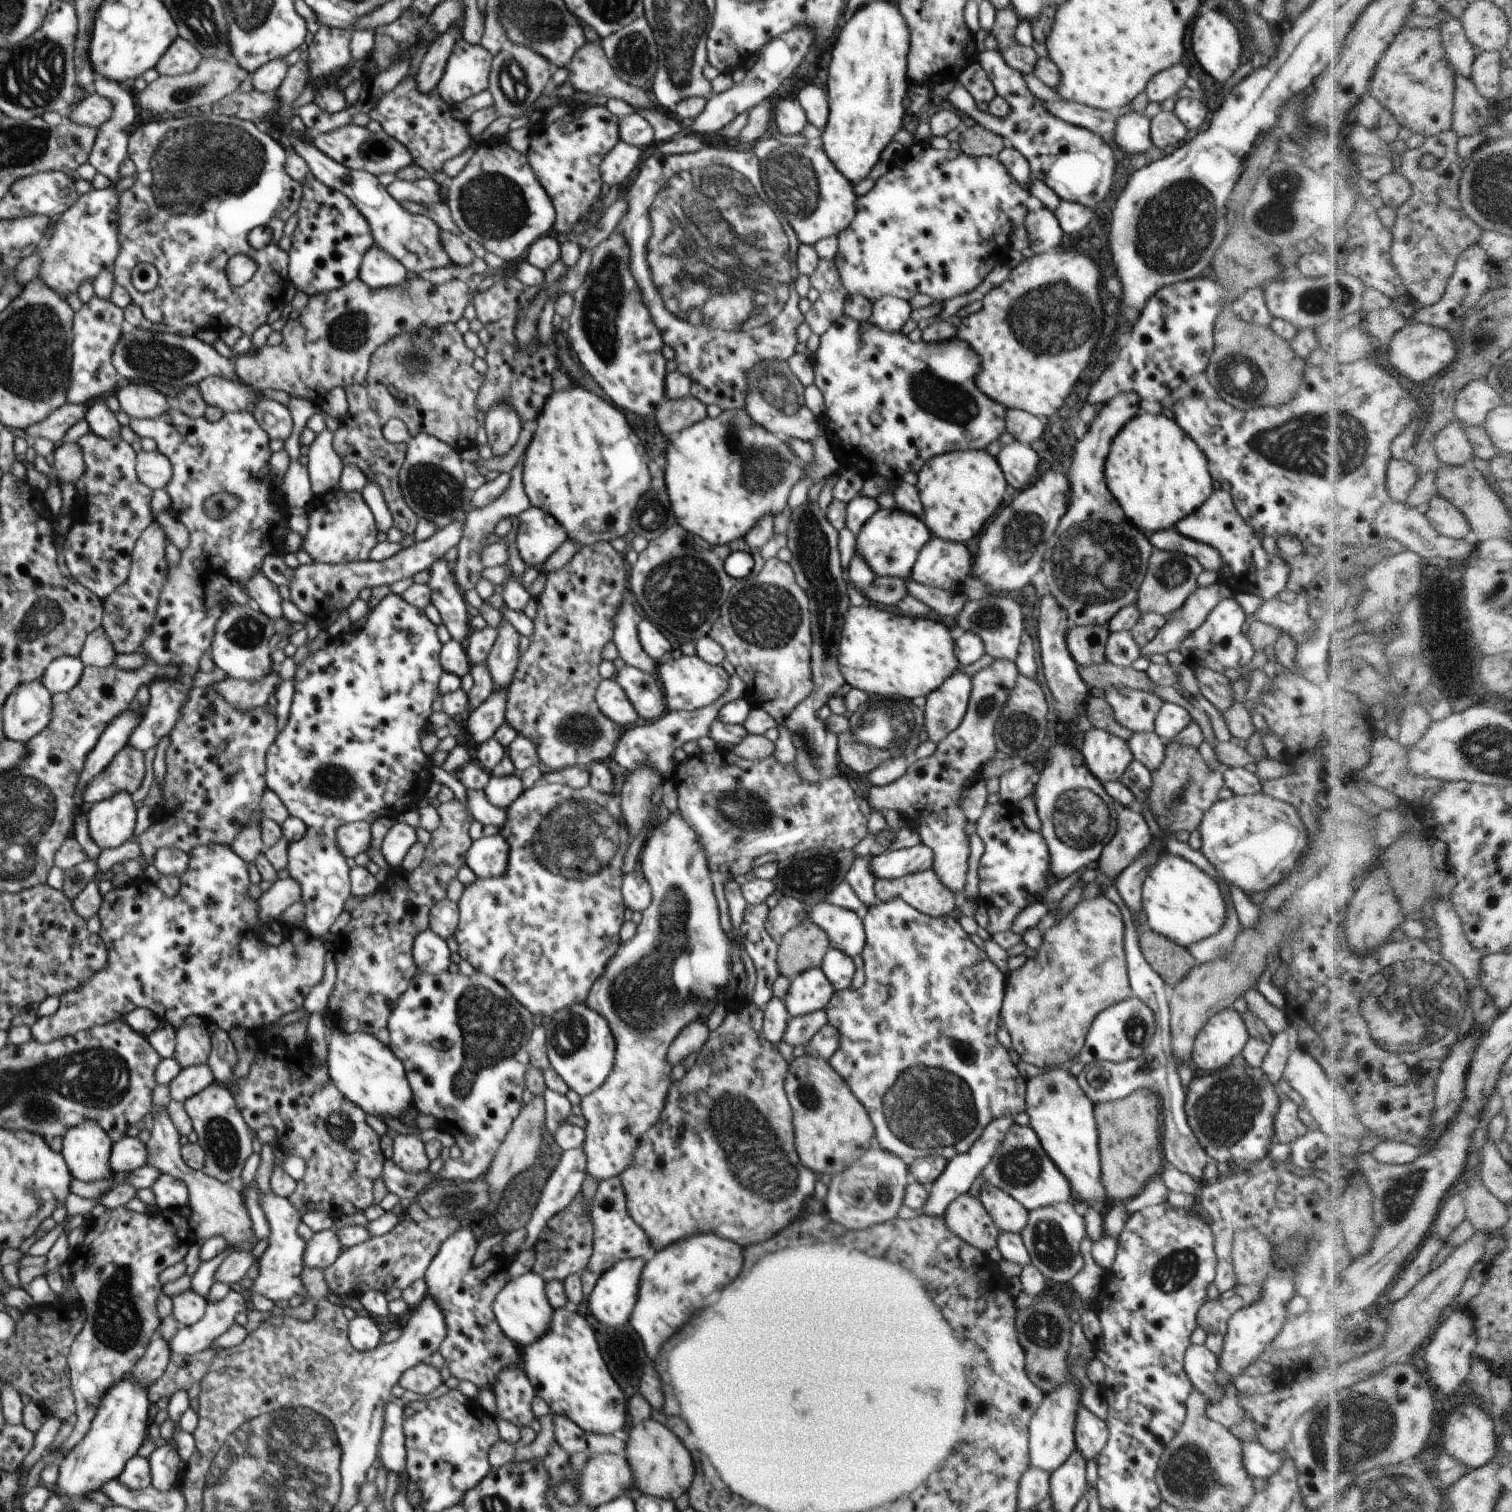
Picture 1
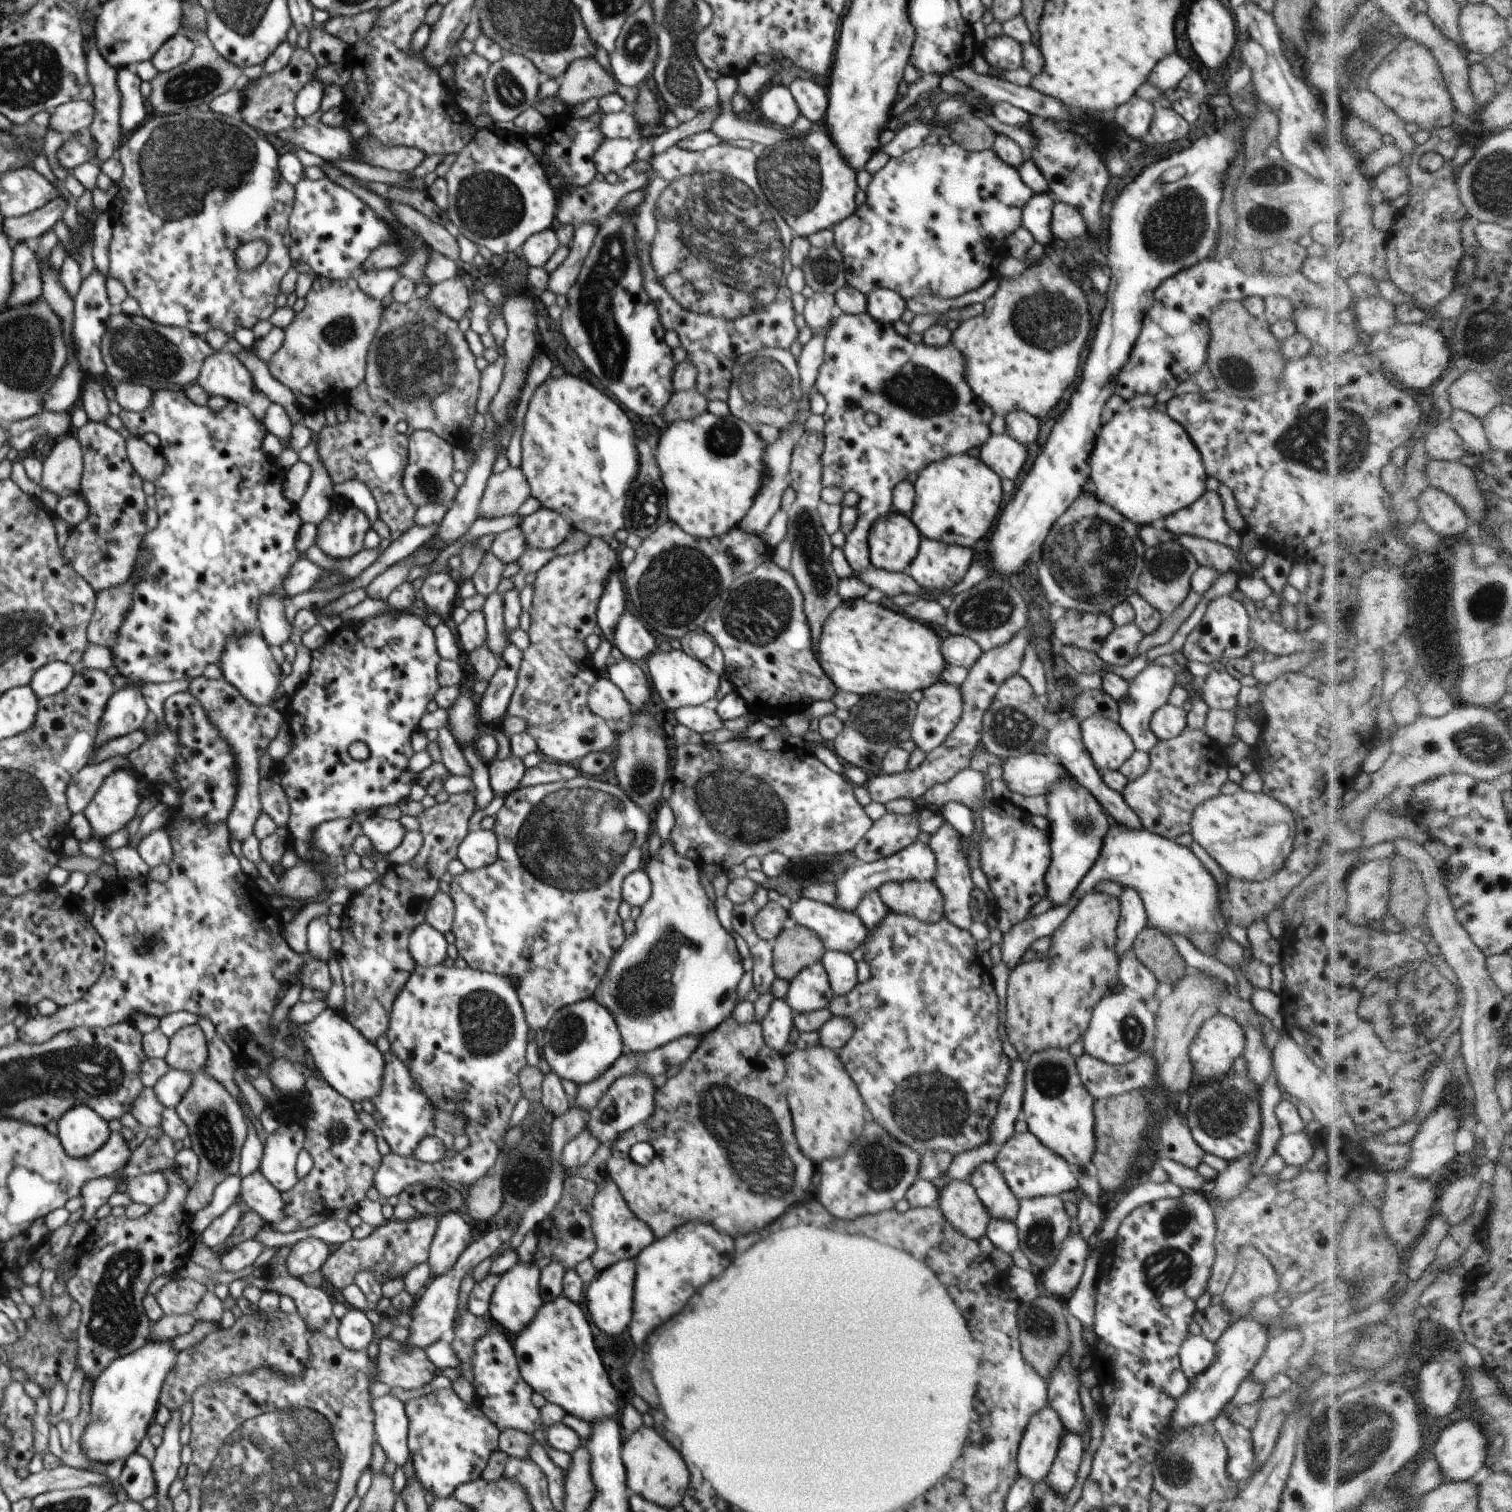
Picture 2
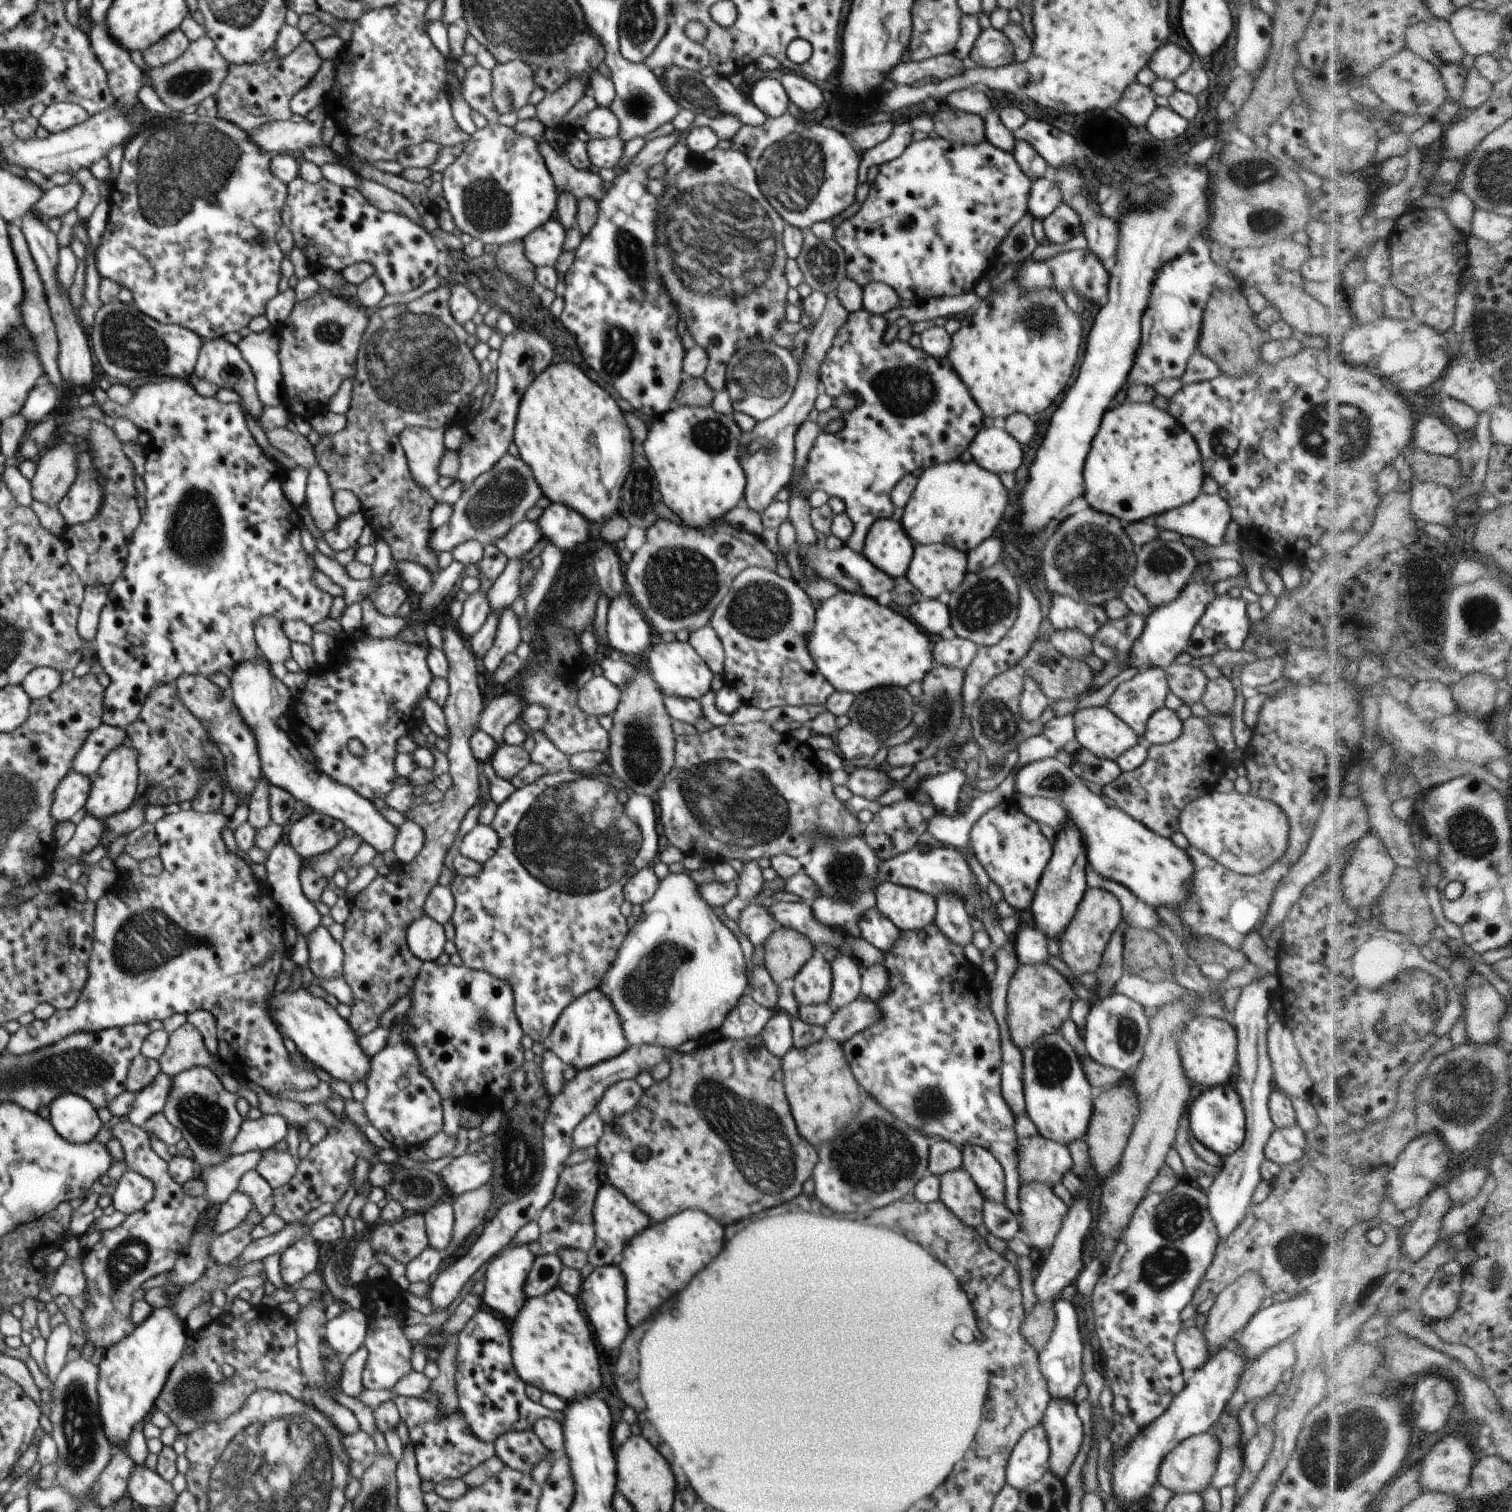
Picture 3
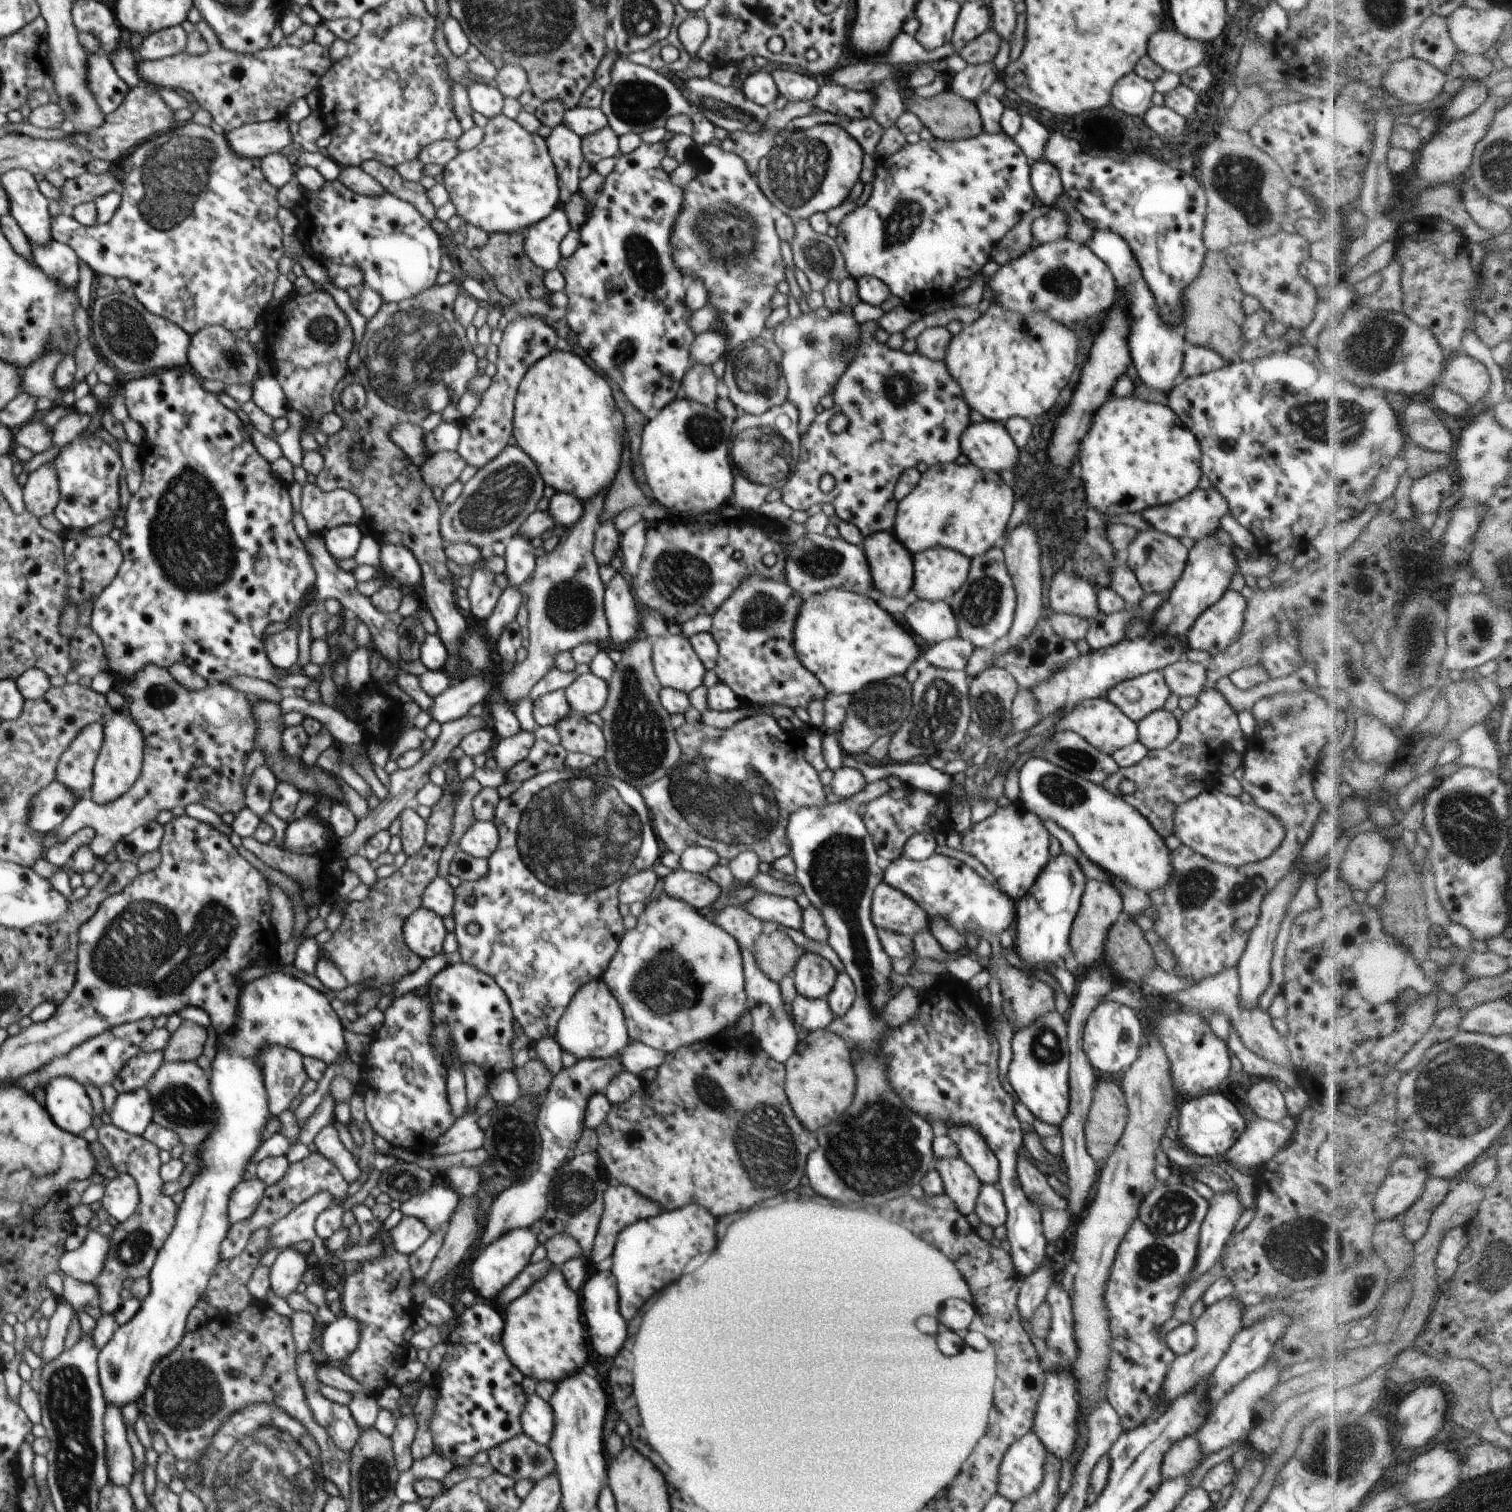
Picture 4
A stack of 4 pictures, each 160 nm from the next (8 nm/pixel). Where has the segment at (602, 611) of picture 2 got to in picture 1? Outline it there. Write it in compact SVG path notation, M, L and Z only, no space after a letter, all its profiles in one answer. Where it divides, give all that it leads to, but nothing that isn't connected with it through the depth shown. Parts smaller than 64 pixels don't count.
M622 600L622 606L618 608L614 616L614 630L612 630L612 642L618 650L618 656L624 660L627 666L638 668L648 674L656 674L658 662L652 660L640 646L638 640L638 621L634 606L628 600Z

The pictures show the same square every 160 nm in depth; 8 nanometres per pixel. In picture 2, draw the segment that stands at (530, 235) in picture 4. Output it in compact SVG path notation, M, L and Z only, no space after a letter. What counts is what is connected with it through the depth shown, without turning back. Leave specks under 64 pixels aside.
M550 228L533 234L521 246L520 252L530 267L549 267L559 245L557 234Z

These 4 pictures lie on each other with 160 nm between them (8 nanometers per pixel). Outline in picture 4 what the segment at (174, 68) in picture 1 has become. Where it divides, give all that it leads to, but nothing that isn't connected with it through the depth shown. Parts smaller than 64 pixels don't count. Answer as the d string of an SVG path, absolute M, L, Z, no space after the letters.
M176 25L144 37L135 53L138 60L153 61L176 56L184 52L186 45L187 33L182 29L182 25Z

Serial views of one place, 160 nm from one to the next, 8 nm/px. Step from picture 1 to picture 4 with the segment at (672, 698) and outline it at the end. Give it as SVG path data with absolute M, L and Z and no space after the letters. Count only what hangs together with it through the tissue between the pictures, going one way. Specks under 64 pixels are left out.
M682 633L653 639L651 659L662 687L688 694L703 684L707 668Z

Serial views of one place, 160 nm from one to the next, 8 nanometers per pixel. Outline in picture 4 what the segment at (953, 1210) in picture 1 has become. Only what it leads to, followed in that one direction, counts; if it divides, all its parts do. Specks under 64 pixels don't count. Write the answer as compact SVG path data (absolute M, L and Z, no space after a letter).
M958 1156L949 1159L935 1159L935 1168L941 1176L944 1194L954 1201L956 1208L965 1217L974 1212L982 1184L976 1173L970 1168L970 1165Z

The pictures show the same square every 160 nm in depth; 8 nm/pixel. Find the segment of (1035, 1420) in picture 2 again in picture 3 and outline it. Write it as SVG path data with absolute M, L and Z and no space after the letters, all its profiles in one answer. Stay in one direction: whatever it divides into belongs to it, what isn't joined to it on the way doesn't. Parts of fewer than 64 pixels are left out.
M1043 1424L1027 1430L1012 1449L1006 1467L1007 1484L1024 1490L1049 1470L1050 1447Z

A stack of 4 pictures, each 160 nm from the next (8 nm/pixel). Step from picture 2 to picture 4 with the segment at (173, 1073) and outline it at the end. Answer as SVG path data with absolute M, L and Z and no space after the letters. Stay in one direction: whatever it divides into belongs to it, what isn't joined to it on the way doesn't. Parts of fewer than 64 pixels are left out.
M146 1087L119 1093L110 1114L111 1124L133 1135L142 1135L153 1122L152 1100Z

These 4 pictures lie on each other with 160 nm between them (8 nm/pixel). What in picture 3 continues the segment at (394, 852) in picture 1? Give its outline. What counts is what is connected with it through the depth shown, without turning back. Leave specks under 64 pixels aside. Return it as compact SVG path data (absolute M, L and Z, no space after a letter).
M258 652L257 657L242 661L240 664L236 663L229 674L232 699L244 722L253 730L256 737L258 758L264 778L270 784L286 789L296 800L302 800L314 812L343 822L379 854L390 850L395 841L397 828L384 818L372 801L362 798L349 786L338 784L328 775L321 773L302 755L301 746L295 746L288 734L279 727L279 716L291 705L292 694L272 673L270 666L267 658Z

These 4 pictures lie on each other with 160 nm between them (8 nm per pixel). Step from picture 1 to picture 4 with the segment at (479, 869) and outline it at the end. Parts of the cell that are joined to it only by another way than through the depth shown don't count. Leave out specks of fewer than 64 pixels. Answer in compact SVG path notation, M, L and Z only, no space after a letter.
M476 821L459 841L460 850L479 859L487 859L495 853L499 832L493 821Z

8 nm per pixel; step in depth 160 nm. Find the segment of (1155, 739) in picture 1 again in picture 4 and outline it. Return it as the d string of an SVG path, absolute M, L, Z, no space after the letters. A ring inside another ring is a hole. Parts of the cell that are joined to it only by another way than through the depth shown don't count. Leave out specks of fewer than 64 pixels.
M1154 671L1118 683L1107 690L1104 696L1122 710L1128 718L1137 723L1151 712L1162 709L1170 694L1171 690L1166 684L1163 674L1160 671ZM1130 686L1136 688L1141 694L1140 700L1137 702L1129 702L1124 697L1124 690Z

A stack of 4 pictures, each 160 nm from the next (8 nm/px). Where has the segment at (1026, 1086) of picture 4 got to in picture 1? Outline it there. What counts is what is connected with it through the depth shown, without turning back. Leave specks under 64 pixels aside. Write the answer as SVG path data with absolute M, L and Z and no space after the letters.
M1051 1065L1047 1072L1027 1080L1025 1104L1030 1126L1043 1150L1070 1182L1071 1199L1088 1207L1096 1204L1096 1207L1106 1209L1107 1196L1101 1179L1099 1137L1094 1119L1095 1105L1086 1096L1077 1078L1070 1071Z

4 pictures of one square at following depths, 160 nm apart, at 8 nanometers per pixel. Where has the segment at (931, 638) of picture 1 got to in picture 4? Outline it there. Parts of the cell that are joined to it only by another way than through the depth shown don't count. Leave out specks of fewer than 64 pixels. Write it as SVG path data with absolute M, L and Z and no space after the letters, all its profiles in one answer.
M828 589L813 594L803 602L795 618L793 645L800 662L820 679L828 693L837 695L848 693L855 696L867 684L892 676L904 676L920 654L908 629L898 624L883 603L842 589Z

